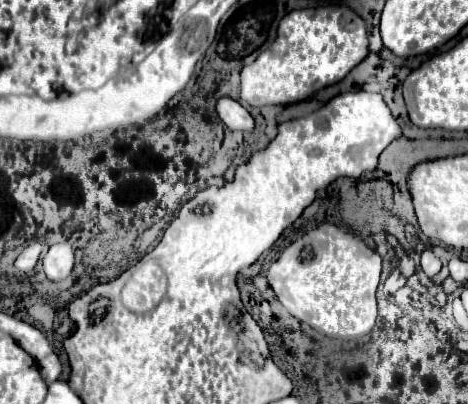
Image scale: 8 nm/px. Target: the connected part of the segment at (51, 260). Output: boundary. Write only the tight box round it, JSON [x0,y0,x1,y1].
[42,243,74,281]

